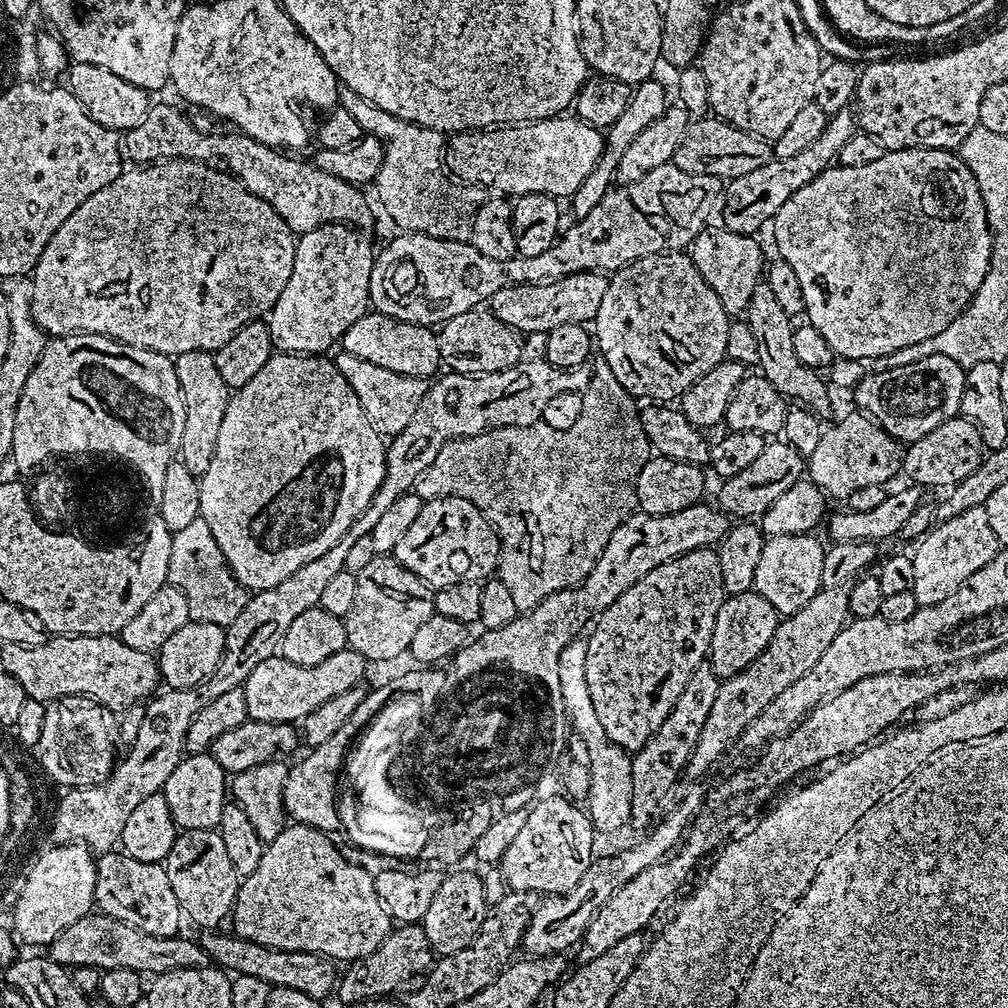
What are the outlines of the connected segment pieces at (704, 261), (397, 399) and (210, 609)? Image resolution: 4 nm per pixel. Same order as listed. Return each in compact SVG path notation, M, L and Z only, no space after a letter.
M717 224L704 228L691 246L690 259L695 262L702 278L705 278L718 294L730 316L745 313L757 295L756 288L759 282L761 285L764 274L760 246L759 241L724 232Z
M346 350L337 351L331 357L330 367L334 376L342 382L342 388L350 394L354 406L358 406L362 418L366 418L368 425L377 434L403 432L416 416L417 410L420 409L422 388L412 380L382 374L382 370L374 370L374 366L366 366L366 362L358 362L358 358L354 358Z
M200 516L184 529L172 533L166 570L171 584L179 584L186 589L191 615L210 618L210 622L225 626L234 622L235 616L249 604L254 591L254 586L234 570L226 552L214 538L214 532Z

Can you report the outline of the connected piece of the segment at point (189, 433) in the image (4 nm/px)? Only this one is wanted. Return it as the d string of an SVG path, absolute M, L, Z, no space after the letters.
M190 354L179 357L175 361L175 366L180 383L180 393L184 399L184 429L182 430L182 442L178 442L176 463L186 466L186 470L199 474L206 470L206 466L210 466L210 457L214 454L214 442L218 438L218 426L222 422L226 393L222 390L222 382L218 382L216 361L213 357Z

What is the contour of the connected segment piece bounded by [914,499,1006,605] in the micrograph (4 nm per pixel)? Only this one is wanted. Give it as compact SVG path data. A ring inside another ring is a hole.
M967 499L958 508L942 515L933 523L927 535L923 537L924 545L920 553L915 553L916 585L925 605L937 604L954 590L958 590L971 576L982 570L1000 557L1006 545L998 538L998 530L990 523L990 510L982 500Z

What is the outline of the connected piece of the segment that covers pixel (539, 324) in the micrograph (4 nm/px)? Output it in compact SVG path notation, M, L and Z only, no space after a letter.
M586 268L568 270L560 275L564 276L556 276L553 280L536 280L533 284L505 283L490 297L490 315L502 322L502 326L510 326L525 334L534 331L550 333L558 326L567 324L591 325L591 320L593 323L600 315L602 302L606 302L609 273L596 268Z

